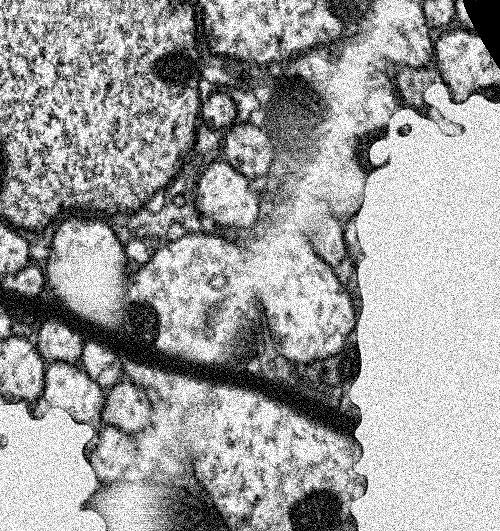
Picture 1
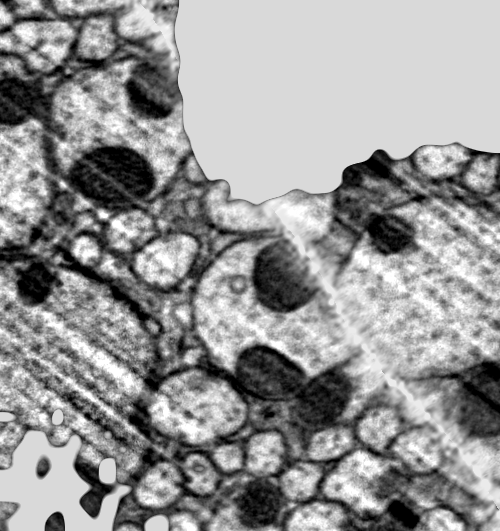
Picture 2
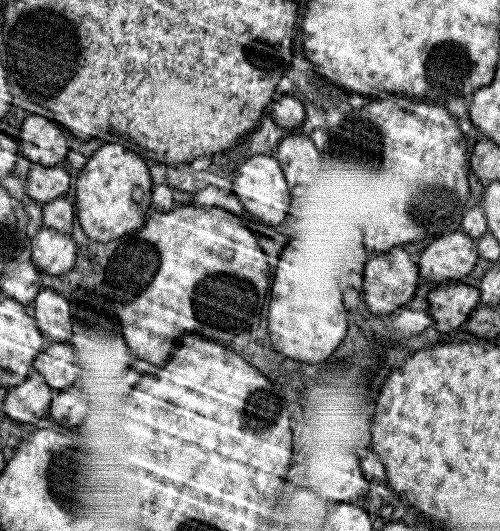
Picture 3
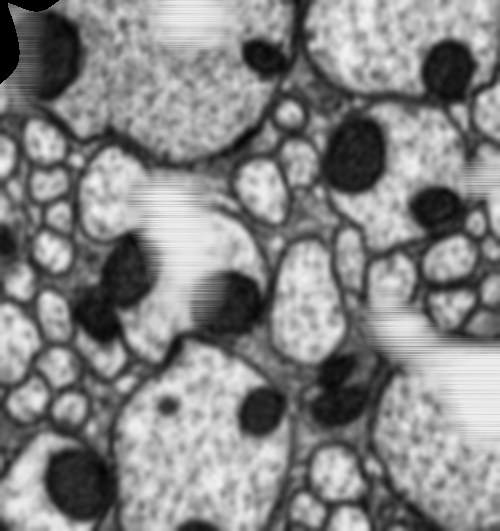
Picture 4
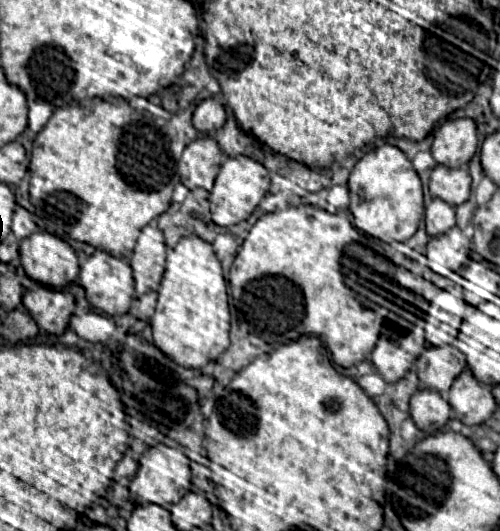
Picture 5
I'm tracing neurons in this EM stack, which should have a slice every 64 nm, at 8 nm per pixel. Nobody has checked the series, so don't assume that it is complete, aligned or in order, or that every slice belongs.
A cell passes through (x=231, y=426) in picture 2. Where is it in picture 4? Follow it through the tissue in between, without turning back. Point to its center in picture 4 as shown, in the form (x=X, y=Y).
(x=108, y=207)

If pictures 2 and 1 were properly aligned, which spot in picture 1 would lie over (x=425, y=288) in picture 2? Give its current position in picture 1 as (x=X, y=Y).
(x=281, y=416)

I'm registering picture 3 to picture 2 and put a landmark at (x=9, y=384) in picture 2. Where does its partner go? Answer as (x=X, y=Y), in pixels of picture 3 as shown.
(x=169, y=12)

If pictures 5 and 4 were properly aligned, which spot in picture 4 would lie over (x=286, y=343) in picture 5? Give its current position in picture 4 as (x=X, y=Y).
(x=213, y=343)

